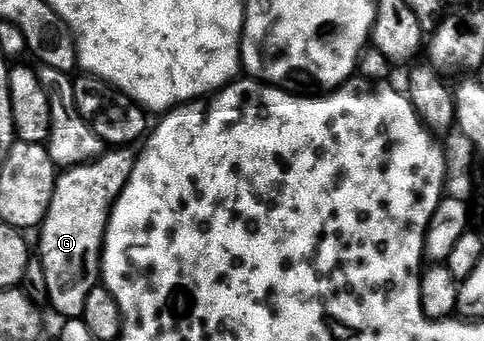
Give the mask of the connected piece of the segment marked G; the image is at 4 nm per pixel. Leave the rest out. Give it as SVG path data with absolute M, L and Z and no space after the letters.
M110 148L95 162L86 162L82 166L63 169L58 176L58 183L52 196L52 204L48 208L48 216L44 216L40 233L37 235L36 258L44 268L44 277L48 283L48 306L56 313L63 314L63 319L81 318L84 303L92 293L92 288L100 284L102 277L102 246L106 243L106 229L110 223L110 214L114 211L120 192L128 184L132 176L132 168L136 154L130 148Z

